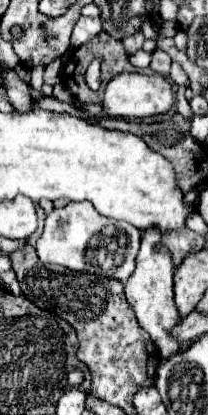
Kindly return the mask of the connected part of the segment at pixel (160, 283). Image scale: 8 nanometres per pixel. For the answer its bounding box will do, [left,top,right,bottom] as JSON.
[124,229,182,359]

